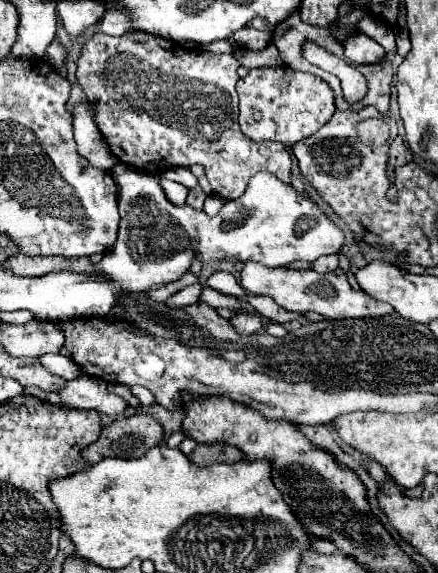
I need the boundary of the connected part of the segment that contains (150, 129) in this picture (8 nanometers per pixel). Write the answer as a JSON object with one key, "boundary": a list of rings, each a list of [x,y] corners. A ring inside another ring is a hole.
{"boundary":[[[130,30],[118,38],[108,34],[94,34],[82,50],[76,76],[78,84],[88,96],[88,102],[94,102],[96,106],[94,122],[100,134],[120,162],[150,174],[162,174],[166,168],[174,166],[202,164],[212,192],[224,200],[236,200],[246,192],[248,180],[260,170],[266,170],[278,176],[282,182],[290,184],[292,164],[288,146],[280,142],[252,142],[250,138],[242,136],[242,130],[238,128],[238,94],[234,88],[238,82],[238,66],[238,60],[230,54],[186,50],[166,38],[142,30]],[[122,52],[130,52],[134,62],[116,62],[118,54]]]}

